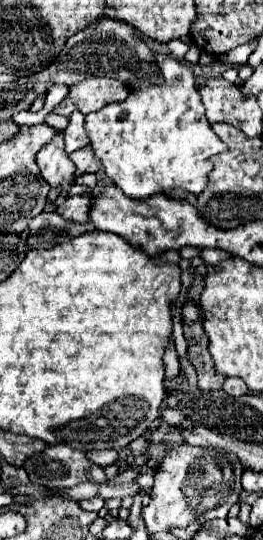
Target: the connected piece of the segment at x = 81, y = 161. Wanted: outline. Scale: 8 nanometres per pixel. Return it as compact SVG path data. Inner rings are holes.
M91 147L81 149L79 153L73 153L71 161L79 167L79 175L83 175L83 173L95 173L101 167L101 161L95 157L95 151Z

